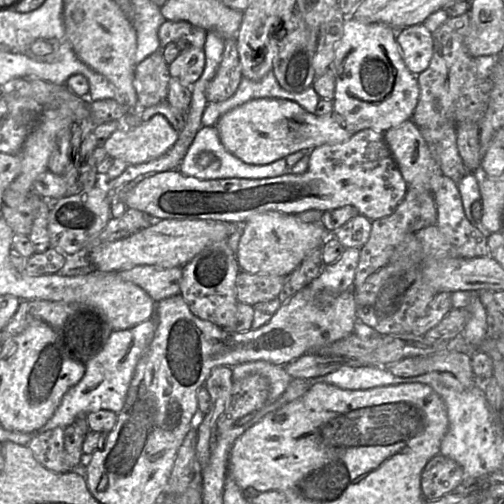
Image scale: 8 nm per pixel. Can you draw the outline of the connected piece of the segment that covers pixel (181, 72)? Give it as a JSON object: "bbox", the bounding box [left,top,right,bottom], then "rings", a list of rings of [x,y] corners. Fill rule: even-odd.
{"bbox":[168,47,204,86],"rings":[[[196,47],[180,52],[178,57],[168,65],[170,76],[178,79],[184,86],[194,84],[202,75],[204,67],[204,50]]]}

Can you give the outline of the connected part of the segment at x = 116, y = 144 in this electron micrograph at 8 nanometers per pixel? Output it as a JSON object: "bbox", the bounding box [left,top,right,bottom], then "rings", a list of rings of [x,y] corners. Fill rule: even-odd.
{"bbox":[102,115,179,165],"rings":[[[155,115],[148,121],[136,127],[120,127],[102,144],[102,147],[113,159],[119,158],[128,165],[141,164],[154,160],[164,155],[178,140],[179,133],[162,115]]]}

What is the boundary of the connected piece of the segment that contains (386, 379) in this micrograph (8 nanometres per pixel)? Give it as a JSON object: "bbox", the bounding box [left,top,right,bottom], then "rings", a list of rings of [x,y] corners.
{"bbox":[308,366,405,390],"rings":[[[385,366],[344,367],[337,371],[308,381],[309,388],[315,383],[327,383],[347,390],[367,390],[375,387],[398,384],[405,380],[397,377]]]}

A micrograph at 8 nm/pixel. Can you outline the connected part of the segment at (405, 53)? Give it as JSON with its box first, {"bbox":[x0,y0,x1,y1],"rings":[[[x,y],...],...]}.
{"bbox":[396,24,433,75],"rings":[[[424,24],[397,31],[396,36],[403,60],[409,71],[419,75],[425,71],[433,56],[433,36]]]}

